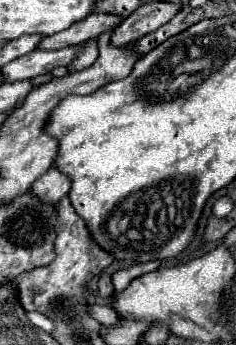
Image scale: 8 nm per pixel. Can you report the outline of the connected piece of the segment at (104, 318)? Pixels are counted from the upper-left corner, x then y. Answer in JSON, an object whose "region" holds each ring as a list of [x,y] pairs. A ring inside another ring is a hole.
{"region":[[[93,305],[93,317],[97,317],[103,325],[113,325],[119,321],[119,313],[113,307],[105,305]]]}

